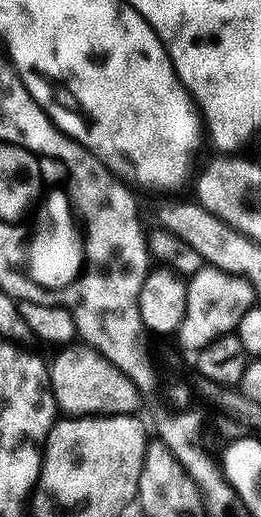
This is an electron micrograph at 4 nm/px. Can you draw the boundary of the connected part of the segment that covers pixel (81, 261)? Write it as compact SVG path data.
M64 189L50 190L44 195L43 212L39 216L41 228L34 234L32 240L28 241L25 256L27 252L27 268L25 267L28 279L34 284L39 284L43 288L58 288L60 290L70 287L82 273L85 264L85 242L81 237L80 229L77 227L77 220L74 209L71 205L70 196Z

